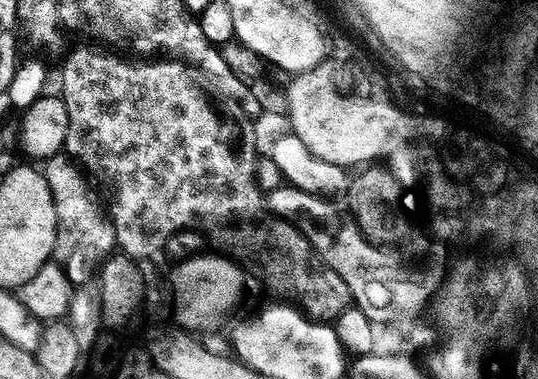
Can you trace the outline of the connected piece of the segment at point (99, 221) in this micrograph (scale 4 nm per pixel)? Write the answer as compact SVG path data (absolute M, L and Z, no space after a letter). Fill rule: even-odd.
M66 154L48 156L42 161L41 171L45 182L49 182L49 194L53 194L53 206L57 210L57 234L55 235L54 259L61 265L63 273L72 285L92 279L93 273L102 265L108 256L116 251L115 226L108 213L95 201L89 185L83 181L84 169L72 157Z

